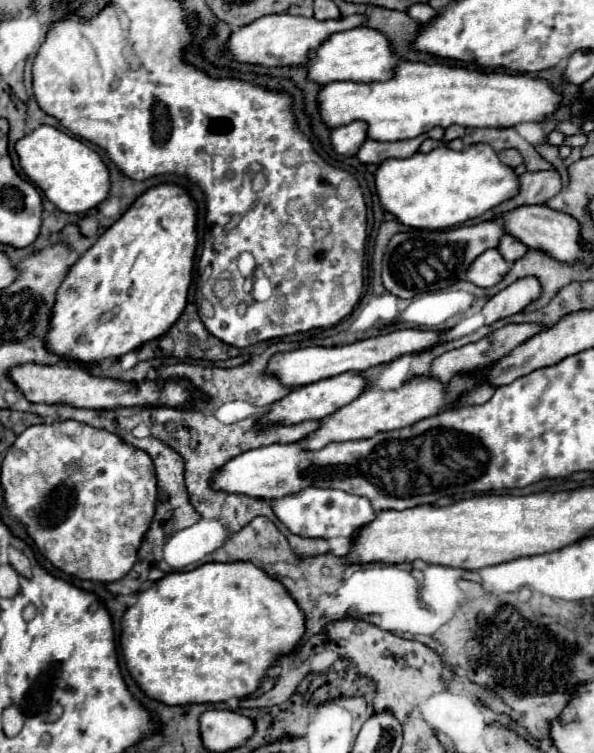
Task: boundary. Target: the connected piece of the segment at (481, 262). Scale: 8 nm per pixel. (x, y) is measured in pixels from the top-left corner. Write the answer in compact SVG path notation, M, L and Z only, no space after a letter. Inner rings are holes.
M491 249L479 255L479 259L475 259L471 271L467 271L467 281L475 283L477 287L493 287L507 275L509 269L511 263L503 259L499 249Z

